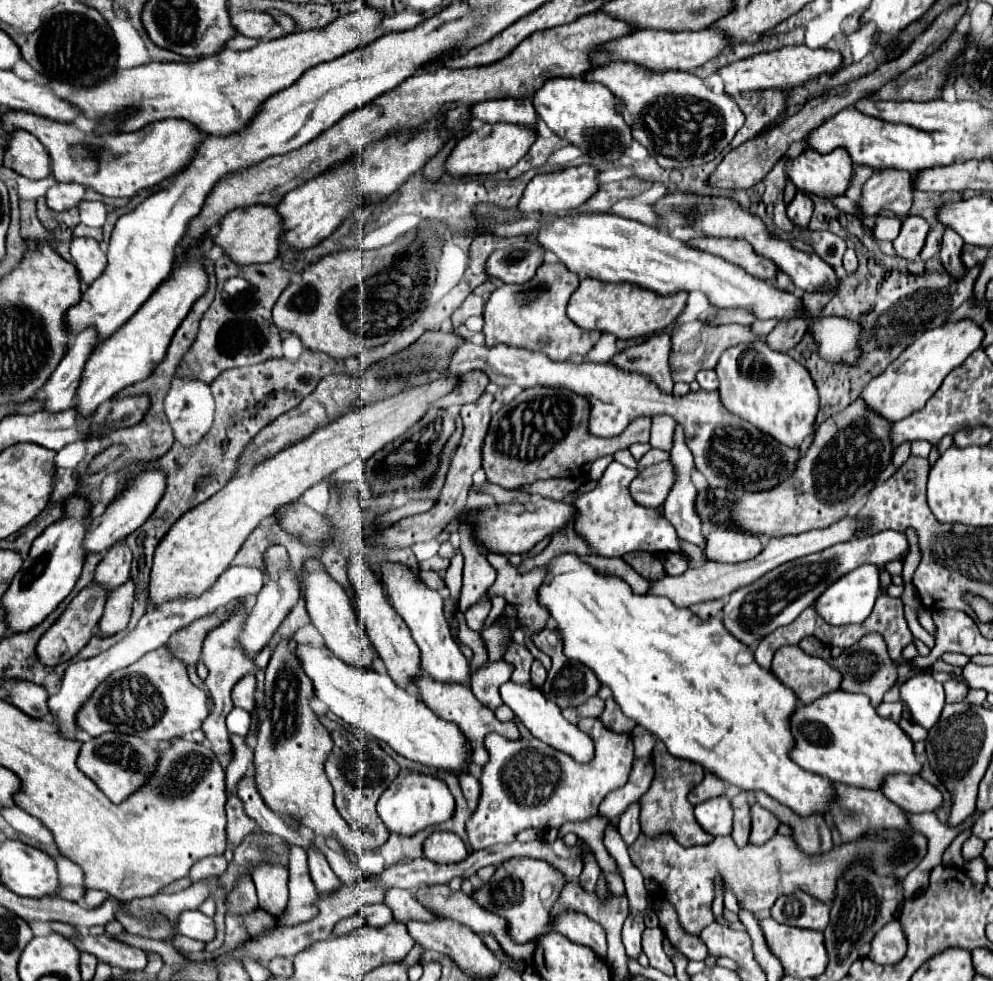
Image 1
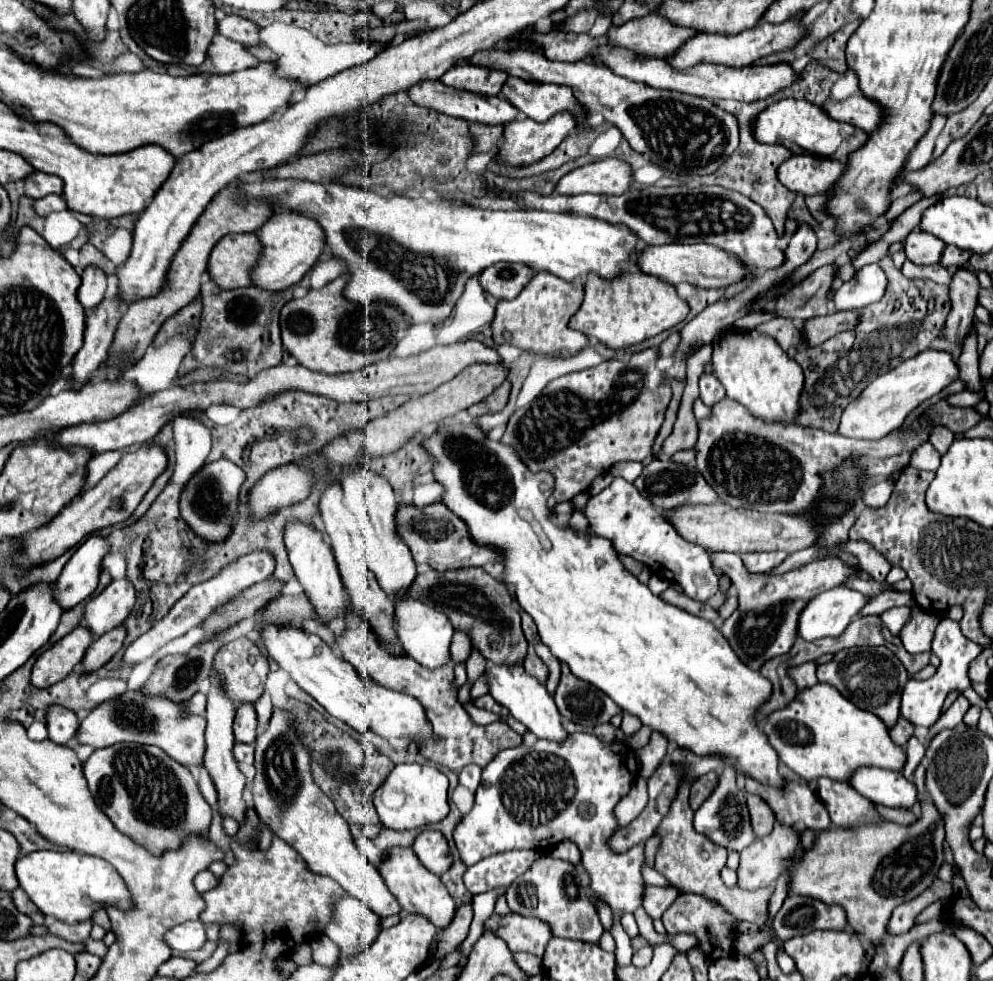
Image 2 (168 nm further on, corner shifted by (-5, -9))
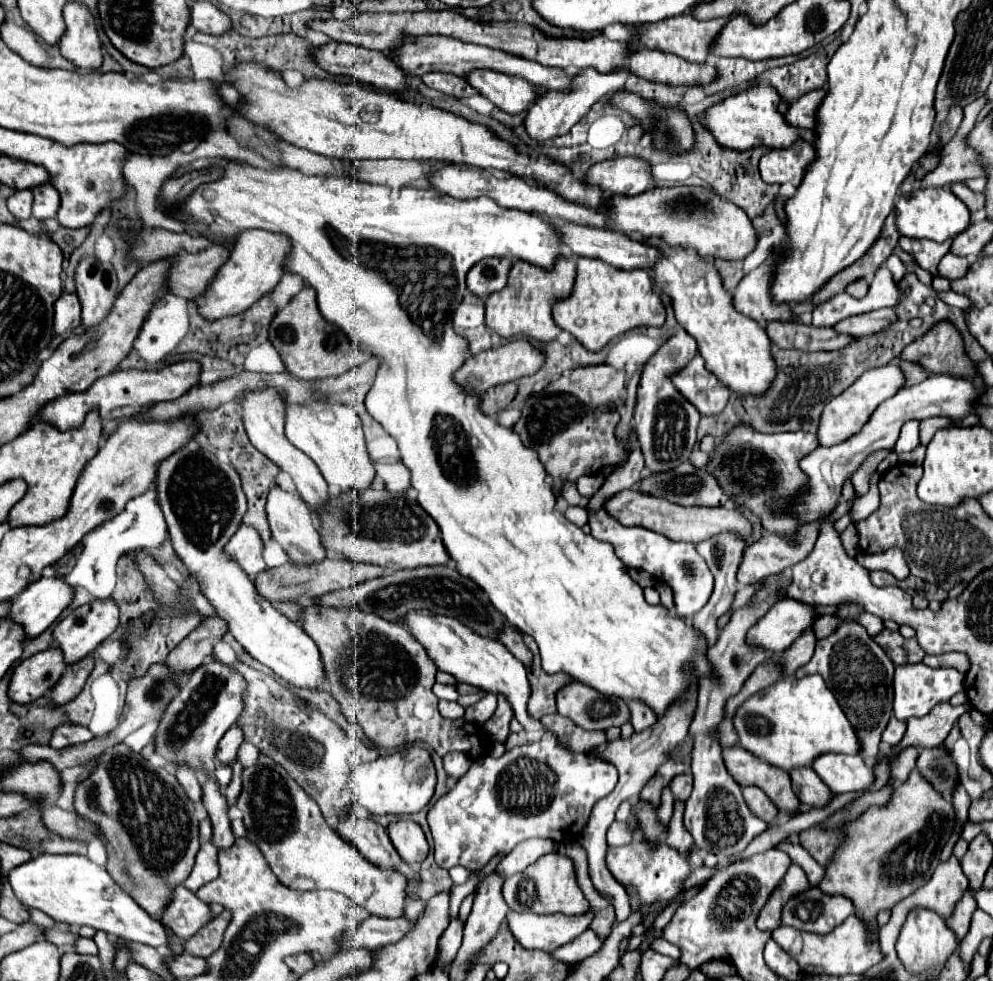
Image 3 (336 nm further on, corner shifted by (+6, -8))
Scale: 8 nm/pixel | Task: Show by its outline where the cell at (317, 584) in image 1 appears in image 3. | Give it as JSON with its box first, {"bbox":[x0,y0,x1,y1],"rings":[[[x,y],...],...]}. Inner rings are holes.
{"bbox":[267,487,325,565],"rings":[[[273,487],[267,499],[267,521],[271,527],[271,535],[273,539],[283,547],[283,551],[287,553],[289,561],[295,565],[313,565],[323,561],[325,557],[325,549],[321,545],[321,537],[319,531],[313,525],[311,519],[311,511],[307,509],[307,505],[301,501],[301,497],[283,491],[281,487]]]}

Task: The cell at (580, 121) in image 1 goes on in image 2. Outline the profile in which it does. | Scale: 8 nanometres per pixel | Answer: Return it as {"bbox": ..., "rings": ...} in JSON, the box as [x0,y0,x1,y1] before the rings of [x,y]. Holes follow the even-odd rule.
{"bbox":[502,78,584,124],"rings":[[[510,78],[502,86],[502,94],[514,108],[536,122],[546,122],[556,112],[572,110],[578,116],[580,124],[584,124],[584,112],[578,106],[574,94],[566,90],[566,86],[546,86]]]}

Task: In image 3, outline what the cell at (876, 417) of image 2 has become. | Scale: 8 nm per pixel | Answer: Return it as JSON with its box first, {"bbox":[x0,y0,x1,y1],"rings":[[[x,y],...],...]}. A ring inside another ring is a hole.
{"bbox":[817,363,905,445],"rings":[[[889,363],[889,365],[883,365],[883,367],[875,367],[875,369],[869,369],[867,373],[863,373],[849,389],[845,389],[841,395],[833,397],[823,413],[821,413],[821,423],[819,423],[819,431],[817,431],[817,437],[819,437],[819,445],[837,445],[837,443],[843,443],[847,441],[849,437],[853,437],[855,433],[859,433],[859,429],[863,429],[863,425],[869,421],[871,413],[889,397],[893,397],[903,385],[905,385],[905,373],[901,371],[899,365],[895,363]]]}

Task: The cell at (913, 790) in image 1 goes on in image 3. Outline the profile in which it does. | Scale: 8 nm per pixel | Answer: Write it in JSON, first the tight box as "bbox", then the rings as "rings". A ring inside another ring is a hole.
{"bbox":[813,753,875,795],"rings":[[[827,753],[823,757],[817,757],[813,769],[823,781],[827,781],[827,787],[835,795],[865,791],[875,783],[873,767],[865,763],[863,757],[859,755],[851,757],[851,755]]]}

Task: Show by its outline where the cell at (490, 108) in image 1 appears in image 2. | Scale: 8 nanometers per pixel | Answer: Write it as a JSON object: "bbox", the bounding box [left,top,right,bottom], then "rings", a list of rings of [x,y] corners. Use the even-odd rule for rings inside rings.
{"bbox":[406,82,518,124],"rings":[[[418,82],[406,90],[410,100],[418,106],[426,106],[432,110],[438,110],[442,114],[466,118],[468,122],[486,122],[486,124],[508,124],[518,116],[518,110],[510,106],[510,102],[502,100],[500,96],[484,96],[484,94],[474,94],[466,90],[454,90],[450,86],[444,86],[442,82]]]}

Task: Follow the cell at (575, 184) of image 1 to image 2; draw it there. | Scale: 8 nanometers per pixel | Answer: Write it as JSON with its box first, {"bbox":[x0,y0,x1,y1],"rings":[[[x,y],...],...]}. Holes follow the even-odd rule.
{"bbox":[556,158,632,194],"rings":[[[604,158],[568,172],[558,184],[556,194],[624,194],[632,184],[632,166],[618,158]]]}

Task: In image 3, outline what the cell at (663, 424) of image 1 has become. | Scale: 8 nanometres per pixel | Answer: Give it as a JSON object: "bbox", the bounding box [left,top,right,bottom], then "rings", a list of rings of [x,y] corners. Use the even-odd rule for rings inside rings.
{"bbox":[765,321,853,351],"rings":[[[771,321],[765,333],[779,349],[801,349],[801,351],[833,351],[849,345],[853,337],[835,333],[831,327],[799,325],[797,321]]]}

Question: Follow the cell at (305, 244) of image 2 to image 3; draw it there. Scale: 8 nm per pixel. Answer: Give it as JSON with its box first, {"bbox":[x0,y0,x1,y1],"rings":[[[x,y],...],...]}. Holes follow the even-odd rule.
{"bbox":[199,229,291,319],"rings":[[[245,229],[235,241],[235,249],[225,261],[223,269],[219,269],[217,277],[211,281],[211,287],[207,289],[203,303],[199,303],[199,311],[205,319],[219,319],[227,315],[237,315],[249,305],[257,303],[261,297],[269,295],[271,289],[281,281],[285,271],[285,259],[291,253],[289,237],[283,237],[283,233],[267,233],[265,229]]]}

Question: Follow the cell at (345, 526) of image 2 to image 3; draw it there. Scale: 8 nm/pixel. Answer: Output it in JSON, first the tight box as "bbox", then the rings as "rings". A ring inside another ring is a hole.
{"bbox":[241,389,329,511],"rings":[[[263,389],[263,391],[247,393],[241,399],[241,405],[243,405],[243,423],[245,423],[245,429],[247,429],[247,435],[249,435],[251,443],[263,455],[267,455],[281,471],[291,475],[291,479],[297,485],[297,491],[299,491],[301,499],[307,503],[307,507],[311,511],[319,509],[319,505],[325,505],[327,497],[329,497],[327,483],[325,483],[323,475],[319,473],[317,465],[311,461],[311,457],[307,457],[301,449],[295,449],[295,445],[291,445],[291,441],[287,441],[287,437],[283,433],[285,405],[279,401],[279,395],[275,393],[275,389]]]}

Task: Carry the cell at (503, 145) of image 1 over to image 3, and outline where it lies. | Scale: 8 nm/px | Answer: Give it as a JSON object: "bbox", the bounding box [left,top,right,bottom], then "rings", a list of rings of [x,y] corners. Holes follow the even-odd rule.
{"bbox":[525,69,629,141],"rings":[[[583,69],[575,83],[565,91],[547,91],[543,99],[539,99],[535,105],[529,107],[525,115],[525,131],[535,141],[549,141],[559,135],[565,135],[571,131],[575,123],[579,123],[591,109],[593,103],[597,103],[601,97],[605,97],[611,91],[623,89],[629,73],[627,71],[613,71],[613,73],[597,73],[595,69]]]}

